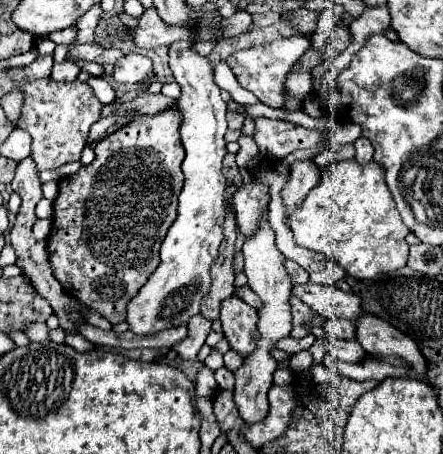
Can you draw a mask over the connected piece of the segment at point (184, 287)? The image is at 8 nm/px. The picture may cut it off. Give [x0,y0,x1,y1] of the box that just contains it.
[127,41,227,335]

